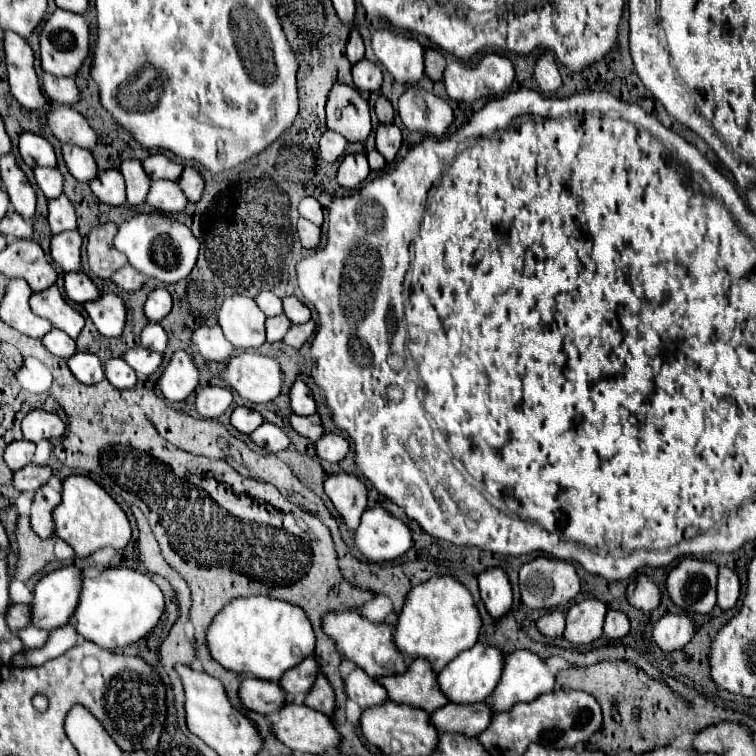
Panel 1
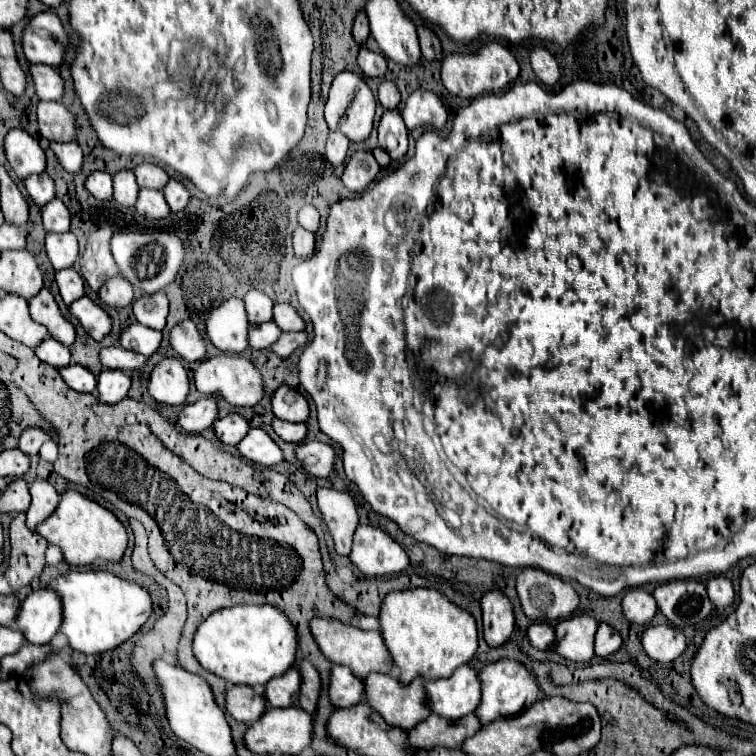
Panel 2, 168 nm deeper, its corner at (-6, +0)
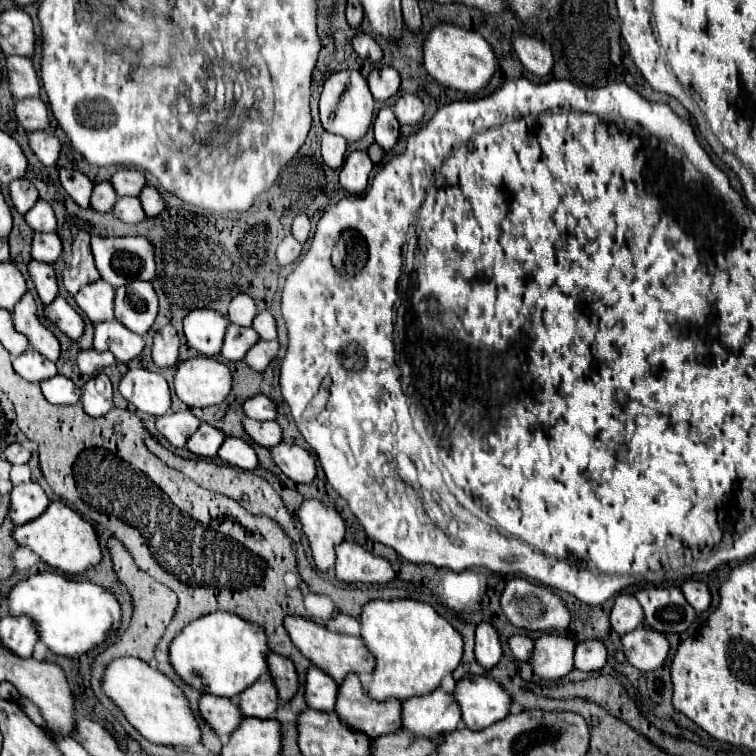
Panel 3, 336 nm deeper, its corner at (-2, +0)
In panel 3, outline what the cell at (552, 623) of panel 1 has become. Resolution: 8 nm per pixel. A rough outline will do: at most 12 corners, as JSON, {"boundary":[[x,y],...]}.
{"boundary":[[526,635],[510,637],[516,659],[528,661],[534,651],[534,639]]}

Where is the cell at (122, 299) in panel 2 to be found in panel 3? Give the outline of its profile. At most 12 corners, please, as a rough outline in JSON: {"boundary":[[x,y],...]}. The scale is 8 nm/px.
{"boundary":[[104,279],[82,287],[74,299],[84,317],[114,319],[114,287]]}

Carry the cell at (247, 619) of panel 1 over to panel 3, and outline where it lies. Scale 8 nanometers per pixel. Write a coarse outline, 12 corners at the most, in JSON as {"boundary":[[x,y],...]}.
{"boundary":[[228,611],[192,621],[170,663],[238,697],[268,669],[268,633]]}

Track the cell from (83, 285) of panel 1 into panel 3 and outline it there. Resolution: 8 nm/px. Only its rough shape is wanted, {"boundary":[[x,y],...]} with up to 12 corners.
{"boundary":[[30,261],[30,277],[44,305],[58,295],[54,267]]}

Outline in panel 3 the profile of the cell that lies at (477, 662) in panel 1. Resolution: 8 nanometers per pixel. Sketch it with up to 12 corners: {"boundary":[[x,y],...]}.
{"boundary":[[444,687],[402,703],[402,727],[454,731],[460,705]]}

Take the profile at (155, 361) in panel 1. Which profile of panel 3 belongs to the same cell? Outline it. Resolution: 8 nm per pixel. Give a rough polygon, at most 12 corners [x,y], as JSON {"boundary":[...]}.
{"boundary":[[96,349],[80,351],[78,367],[82,373],[98,369],[116,363],[112,351]]}

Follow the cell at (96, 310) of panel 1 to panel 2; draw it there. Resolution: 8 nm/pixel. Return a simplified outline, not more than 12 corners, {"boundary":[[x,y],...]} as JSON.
{"boundary":[[90,297],[76,299],[68,309],[92,339],[110,333],[110,317]]}

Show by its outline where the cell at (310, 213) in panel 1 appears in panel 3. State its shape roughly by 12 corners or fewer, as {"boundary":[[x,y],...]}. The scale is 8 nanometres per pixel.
{"boundary":[[298,213],[292,223],[292,235],[306,241],[310,235],[310,219]]}

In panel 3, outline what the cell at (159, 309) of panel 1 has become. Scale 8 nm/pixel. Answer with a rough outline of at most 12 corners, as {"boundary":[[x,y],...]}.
{"boundary":[[132,281],[116,289],[120,323],[146,335],[158,315],[152,283]]}

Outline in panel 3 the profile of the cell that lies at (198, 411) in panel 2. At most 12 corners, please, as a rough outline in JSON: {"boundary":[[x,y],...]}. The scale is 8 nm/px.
{"boundary":[[192,411],[166,413],[156,427],[184,447],[202,421]]}

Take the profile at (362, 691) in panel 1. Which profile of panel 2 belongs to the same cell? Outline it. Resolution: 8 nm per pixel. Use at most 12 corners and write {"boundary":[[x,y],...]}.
{"boundary":[[332,665],[328,697],[336,709],[356,705],[364,695],[348,667]]}

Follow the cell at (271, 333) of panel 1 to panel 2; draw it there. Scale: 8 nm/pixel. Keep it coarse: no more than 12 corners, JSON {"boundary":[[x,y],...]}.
{"boundary":[[272,321],[250,325],[250,349],[268,349],[280,337]]}

